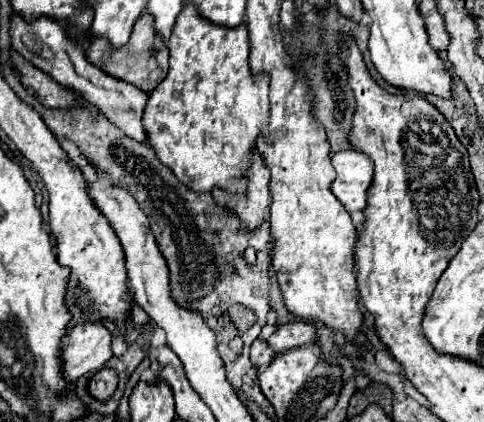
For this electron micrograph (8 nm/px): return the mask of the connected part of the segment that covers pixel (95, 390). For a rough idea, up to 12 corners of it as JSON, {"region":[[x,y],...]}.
{"region":[[101,368],[87,392],[99,402],[117,390],[117,372]]}

